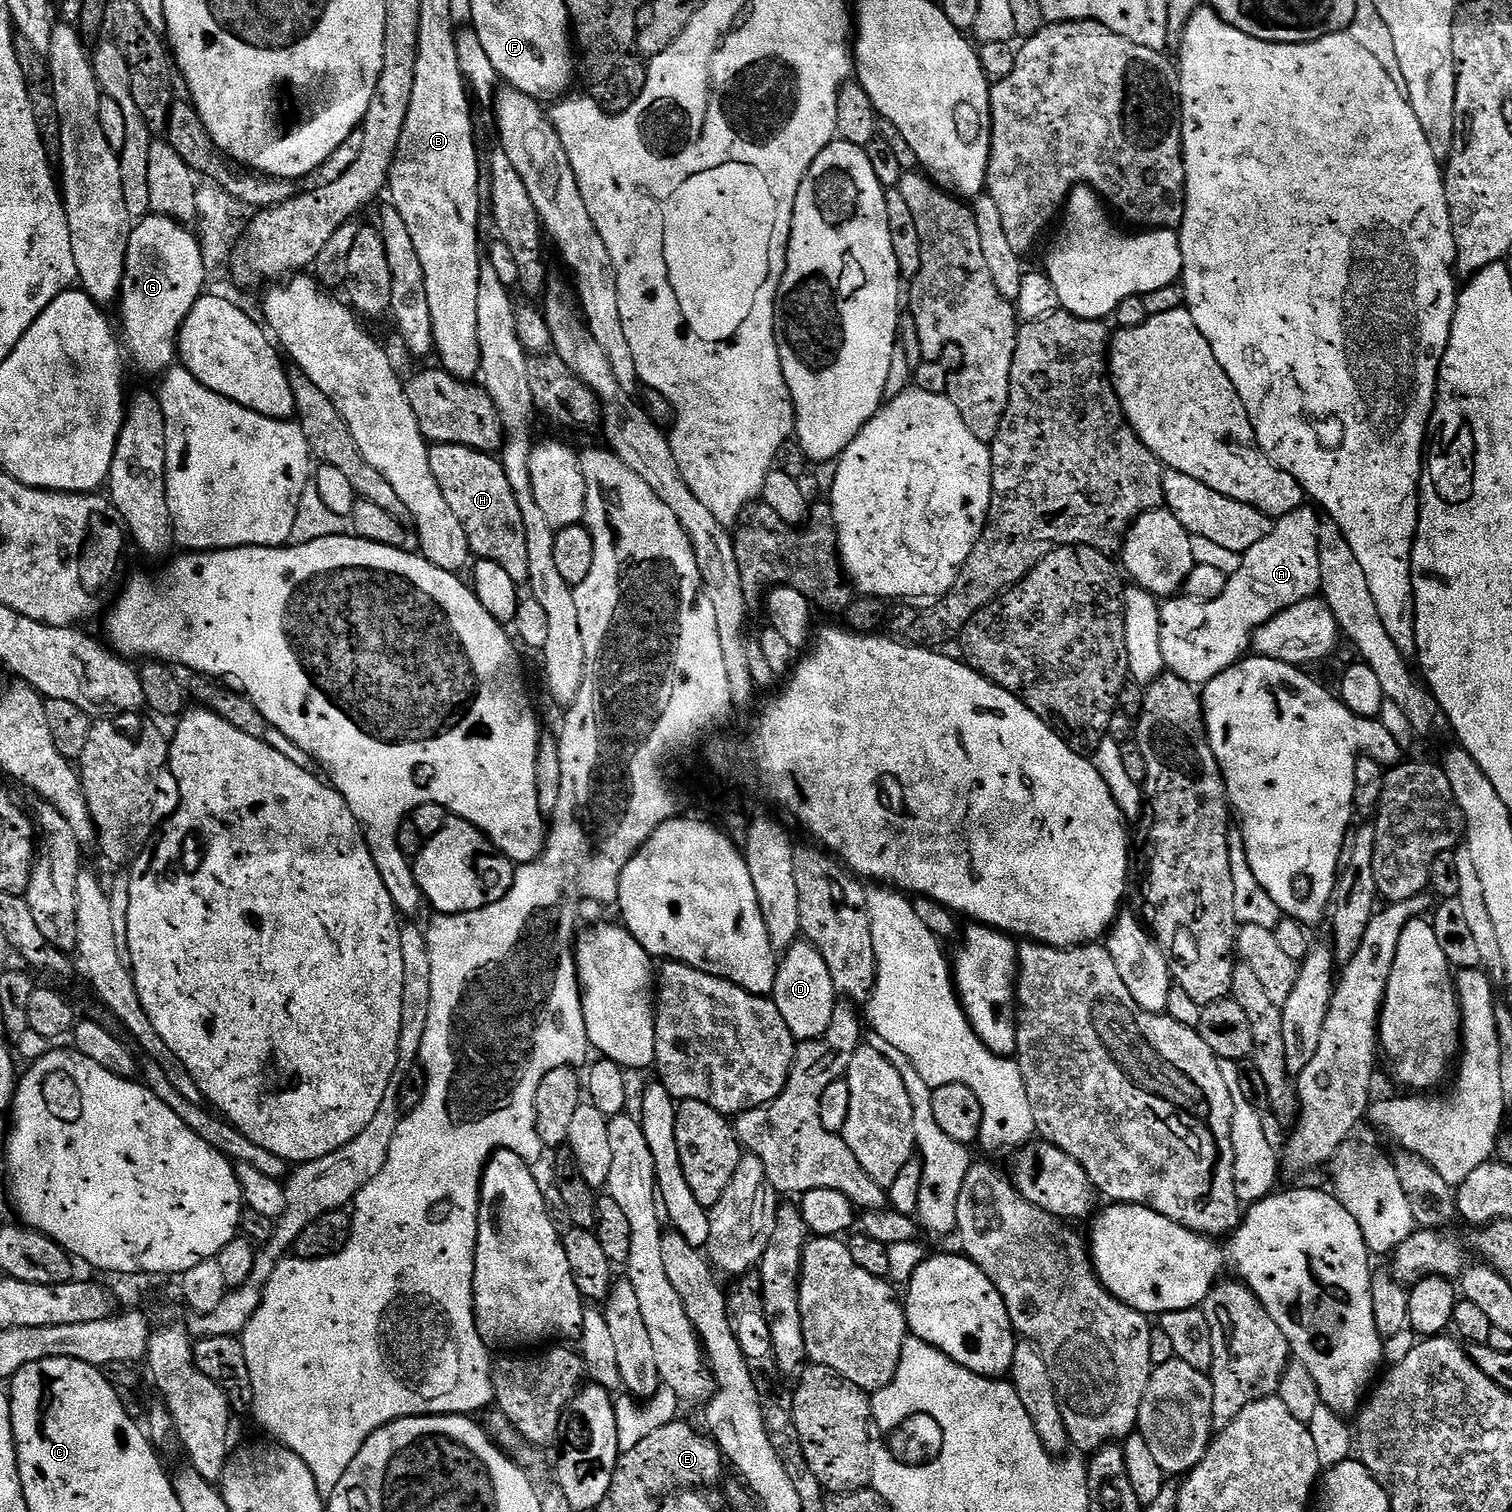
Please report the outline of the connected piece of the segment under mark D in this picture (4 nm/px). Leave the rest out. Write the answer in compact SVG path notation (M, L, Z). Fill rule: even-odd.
M795 942L783 949L776 965L771 999L776 1001L778 1014L782 1016L782 1022L786 1022L793 1040L803 1042L824 1036L838 1003L838 993L826 970L826 962L813 944Z

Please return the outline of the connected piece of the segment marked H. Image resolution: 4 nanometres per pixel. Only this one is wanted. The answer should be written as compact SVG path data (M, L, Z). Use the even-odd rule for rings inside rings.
M433 443L428 450L430 470L438 482L446 506L466 530L473 557L498 562L518 586L528 583L530 558L526 550L524 523L516 495L506 482L503 463L495 455L457 444Z

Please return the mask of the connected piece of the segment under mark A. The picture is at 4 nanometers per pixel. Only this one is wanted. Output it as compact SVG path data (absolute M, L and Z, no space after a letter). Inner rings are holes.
M1301 506L1290 514L1279 517L1273 523L1270 534L1262 542L1254 542L1250 550L1243 553L1238 572L1227 577L1224 592L1213 600L1193 598L1168 598L1160 604L1160 653L1167 671L1187 684L1203 686L1218 674L1233 668L1245 659L1252 643L1252 635L1270 618L1282 610L1303 600L1313 599L1320 592L1320 563L1318 562L1318 530L1321 517L1312 506Z

